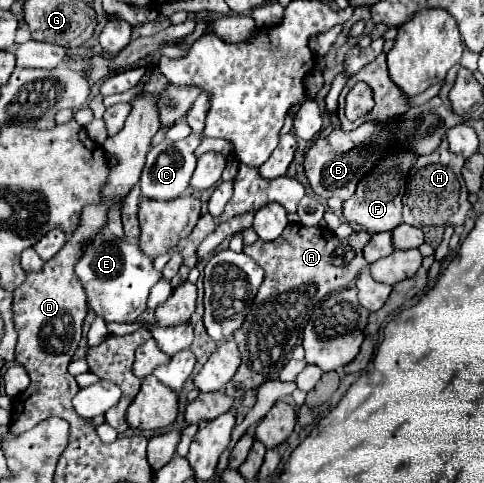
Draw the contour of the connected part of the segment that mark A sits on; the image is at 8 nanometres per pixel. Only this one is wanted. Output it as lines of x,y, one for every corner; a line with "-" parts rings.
288,224
276,240
256,240
254,244
244,246
244,254
264,268
266,278
254,298
244,326
234,332
234,340
242,352
242,364
226,384
228,396
242,398
248,390
258,388
266,380
278,378
280,370
292,358
298,336
308,324
316,304
320,304
328,294
348,288
348,284
370,266
362,254
368,240
370,234
366,230
358,230
348,238
336,238
320,226
306,228
302,224

